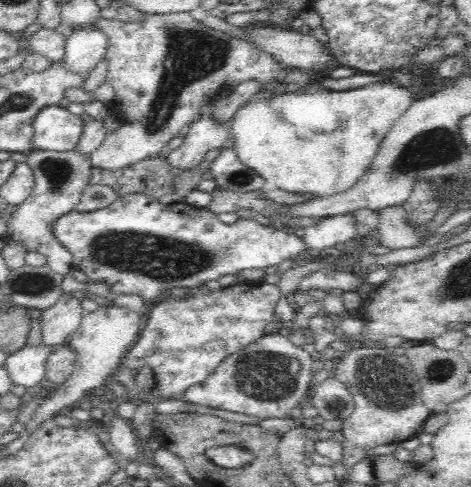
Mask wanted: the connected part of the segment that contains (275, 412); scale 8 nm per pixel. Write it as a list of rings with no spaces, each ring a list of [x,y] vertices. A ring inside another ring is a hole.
[[[275,331],[227,355],[202,383],[197,383],[177,398],[187,404],[213,408],[213,411],[220,409],[259,420],[285,419],[305,396],[311,379],[311,365],[310,353]]]

